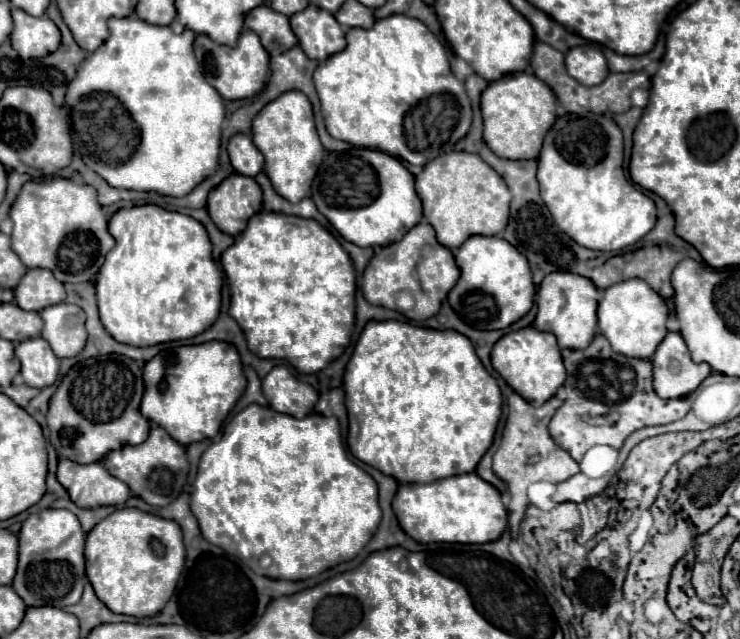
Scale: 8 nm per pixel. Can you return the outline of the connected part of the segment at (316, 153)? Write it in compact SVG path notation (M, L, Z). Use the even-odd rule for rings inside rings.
M301 91L281 93L257 113L251 137L265 157L265 173L271 179L273 189L291 203L299 203L307 197L313 177L323 161L323 145L315 129L311 101Z

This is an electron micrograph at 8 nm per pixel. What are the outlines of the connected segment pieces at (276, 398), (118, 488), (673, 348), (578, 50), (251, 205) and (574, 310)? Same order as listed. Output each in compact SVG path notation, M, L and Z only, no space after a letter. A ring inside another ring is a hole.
M285 365L273 367L263 379L263 395L271 409L297 419L309 415L317 403L317 391L299 381Z
M59 461L57 481L67 489L77 507L125 505L131 497L129 487L107 473L101 463L81 465L75 461Z
M667 333L651 357L653 389L661 399L685 397L711 373L707 363L693 363L679 333Z
M593 43L569 49L565 55L567 73L581 85L599 85L607 77L607 61L601 49Z
M237 173L223 179L207 199L213 223L227 235L239 235L249 217L261 209L261 187L251 177Z
M549 273L537 291L537 317L533 327L557 337L561 349L585 349L597 333L597 297L599 289L591 279L575 273Z

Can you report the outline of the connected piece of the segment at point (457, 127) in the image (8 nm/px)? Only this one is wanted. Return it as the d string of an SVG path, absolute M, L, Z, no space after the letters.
M389 15L375 21L371 29L349 29L347 47L315 69L313 83L331 137L355 147L389 153L411 165L425 165L453 151L453 145L463 139L471 127L471 101L463 81L451 73L445 47L419 19L407 15Z

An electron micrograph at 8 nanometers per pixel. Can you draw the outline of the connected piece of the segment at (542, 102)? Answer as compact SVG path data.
M513 73L499 81L489 83L481 93L481 115L483 115L483 139L487 147L503 159L535 159L541 151L545 133L555 121L557 99L553 91L529 73Z

